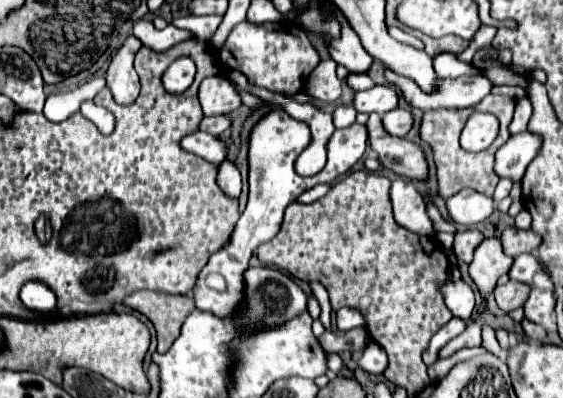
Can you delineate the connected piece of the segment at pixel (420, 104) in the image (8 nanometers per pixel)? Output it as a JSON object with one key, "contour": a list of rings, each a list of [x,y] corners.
{"contour":[[[385,67],[385,81],[401,91],[407,105],[421,111],[435,109],[453,109],[453,107],[473,107],[485,95],[491,93],[491,81],[483,75],[463,75],[457,79],[437,79],[437,91],[425,93],[413,79],[405,79],[403,75],[391,75],[389,67]]]}

